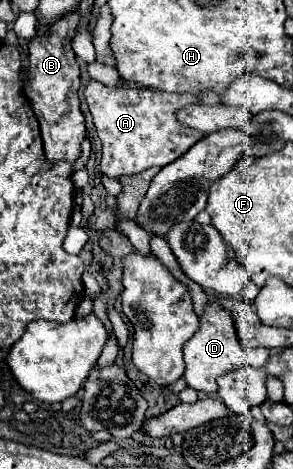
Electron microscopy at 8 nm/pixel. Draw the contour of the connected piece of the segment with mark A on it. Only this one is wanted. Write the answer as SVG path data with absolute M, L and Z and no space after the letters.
M92 80L84 90L84 100L90 106L98 138L102 140L100 170L104 176L114 180L120 176L140 174L152 166L168 166L204 136L194 128L182 126L174 118L174 112L180 110L182 104L198 102L198 98L192 94L168 94L150 88L130 90L118 86L102 86L100 82Z

